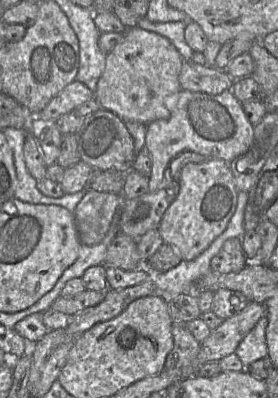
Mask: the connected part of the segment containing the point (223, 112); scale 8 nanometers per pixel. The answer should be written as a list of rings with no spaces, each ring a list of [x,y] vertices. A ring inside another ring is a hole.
[[[181,90],[170,97],[169,119],[155,120],[146,125],[145,146],[152,157],[149,192],[156,192],[165,180],[170,162],[184,151],[192,151],[207,159],[221,159],[230,163],[246,153],[254,138],[254,126],[246,117],[242,104],[226,90],[219,95]]]

